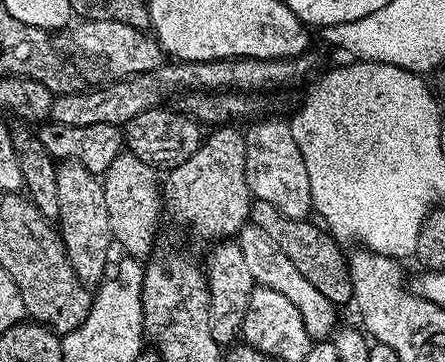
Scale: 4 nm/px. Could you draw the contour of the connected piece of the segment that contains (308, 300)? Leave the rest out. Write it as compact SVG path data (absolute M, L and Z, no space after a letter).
M251 222L245 224L244 229L238 233L238 243L242 250L242 258L250 269L253 285L278 290L278 294L283 294L296 307L298 314L302 314L302 323L306 325L306 334L310 334L313 341L320 342L333 335L334 329L337 327L337 305L332 304L330 298L325 298L294 267L294 262L290 262L290 258L286 258L286 254L282 254L282 250L278 250L278 246L274 246L274 242L270 242L270 238L263 230L258 230L258 226L254 226Z

